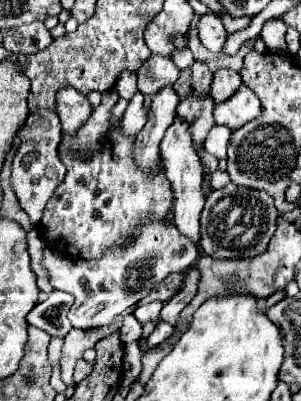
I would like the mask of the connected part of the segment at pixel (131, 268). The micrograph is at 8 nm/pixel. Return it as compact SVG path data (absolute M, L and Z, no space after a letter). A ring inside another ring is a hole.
M147 221L141 225L141 229L121 245L117 251L105 253L105 257L98 260L73 259L46 247L43 253L43 267L51 275L51 285L55 289L67 291L75 297L73 307L69 309L69 321L77 329L93 329L93 327L103 327L111 325L113 319L121 313L125 313L131 305L137 305L143 297L149 295L149 291L163 281L171 273L183 273L189 267L193 267L199 259L199 249L179 233L179 229L171 221Z

